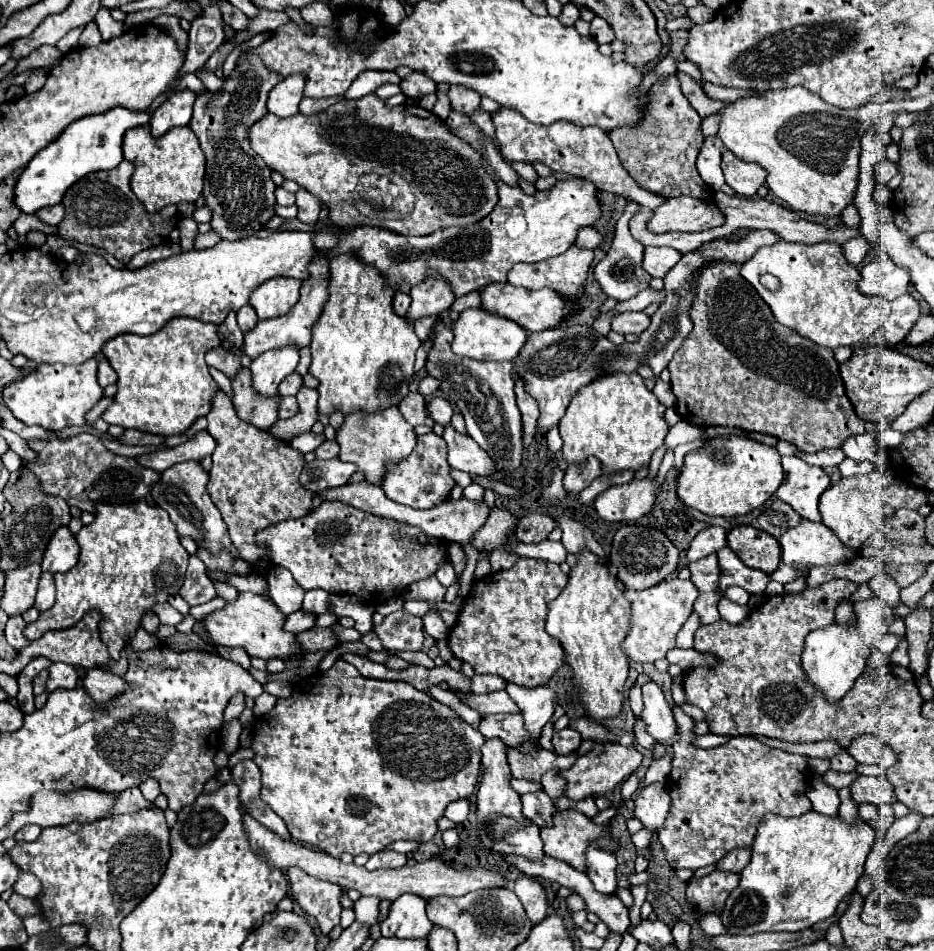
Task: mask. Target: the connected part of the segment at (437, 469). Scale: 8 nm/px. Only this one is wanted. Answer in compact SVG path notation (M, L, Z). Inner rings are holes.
M431 431L417 437L415 451L407 459L401 459L399 463L391 463L391 467L387 467L387 475L383 475L383 483L379 485L383 487L385 495L395 503L409 505L413 509L429 509L443 503L453 489L455 481L449 471L451 467L447 463L447 445L439 435Z

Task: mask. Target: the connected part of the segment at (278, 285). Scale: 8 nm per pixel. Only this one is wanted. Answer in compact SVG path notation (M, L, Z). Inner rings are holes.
M269 279L251 293L249 305L261 321L281 317L299 301L299 289L301 283L297 279Z

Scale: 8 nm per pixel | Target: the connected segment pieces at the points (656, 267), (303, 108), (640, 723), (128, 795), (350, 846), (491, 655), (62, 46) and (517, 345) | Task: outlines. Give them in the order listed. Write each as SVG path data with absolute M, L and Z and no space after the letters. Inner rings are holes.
M645 247L643 267L651 277L665 277L681 257L683 255L671 247Z
M339 95L339 99L307 99L307 97L303 97L301 105L299 105L299 111L303 115L315 115L315 113L327 109L329 105L333 105L333 103L341 101L341 99L343 99L343 95Z
M636 718L634 724L634 735L638 744L653 753L654 739L647 733L645 722L641 718Z
M131 787L127 791L123 791L119 795L119 799L113 803L111 807L111 813L113 815L121 815L121 813L135 813L143 807L153 807L153 803L145 801L145 797L141 795L141 791L137 787Z
M337 659L331 669L301 679L291 697L277 699L275 707L259 717L251 747L263 775L261 799L285 821L293 841L339 857L345 851L373 855L401 839L431 841L445 807L475 791L483 743L485 737L477 729L427 693L401 681L353 677L353 665Z
M519 559L511 569L489 573L473 581L471 593L463 599L455 625L449 629L453 657L469 663L475 673L501 675L521 687L545 685L565 663L565 651L545 631L547 603L567 585L561 567L541 559Z
M78 27L67 33L60 41L56 44L56 47L63 53L68 53L73 49L77 48L79 37L84 30L84 27Z
M481 307L477 309L465 309L459 317L459 321L453 323L453 353L459 357L471 357L479 361L511 361L517 357L521 347L527 341L527 331L519 327L519 323L511 319L503 319L501 315L495 315L491 311L483 311Z

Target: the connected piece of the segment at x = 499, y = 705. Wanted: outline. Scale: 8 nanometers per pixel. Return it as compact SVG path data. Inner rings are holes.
M507 691L487 693L487 695L463 695L465 705L479 711L481 715L495 715L495 713L521 713L517 703L507 695Z

